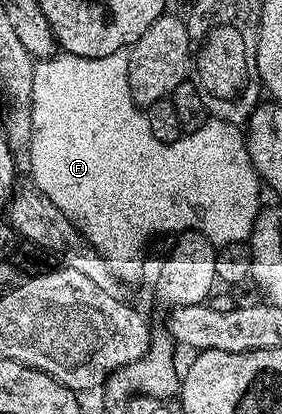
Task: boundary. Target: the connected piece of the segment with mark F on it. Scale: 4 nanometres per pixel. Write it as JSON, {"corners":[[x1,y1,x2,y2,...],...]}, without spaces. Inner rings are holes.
{"corners":[[126,52,104,58,54,54,39,59,34,65,30,117,32,138,28,155,33,187,39,188,82,231,118,280,130,285,141,278,146,239,157,232,198,232,215,246,249,239,251,226,260,211,262,184,252,166,241,129,209,117,204,126,176,142,160,143,152,130,148,130,145,111,134,101,128,82]]}

